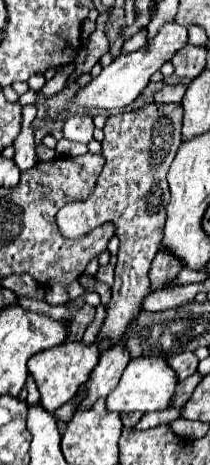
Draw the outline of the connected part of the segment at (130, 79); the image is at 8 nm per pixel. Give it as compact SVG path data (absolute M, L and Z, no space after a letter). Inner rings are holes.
M175 21L171 23L165 23L159 33L153 37L151 43L147 43L145 47L133 51L133 53L125 53L125 55L119 55L109 67L105 67L97 77L93 77L89 81L89 85L85 85L75 97L73 97L73 103L75 105L83 105L83 107L95 107L95 109L123 109L127 107L129 103L133 103L141 93L143 89L147 87L149 79L153 73L157 73L161 69L163 63L171 61L171 57L183 49L187 45L187 29L177 25Z

